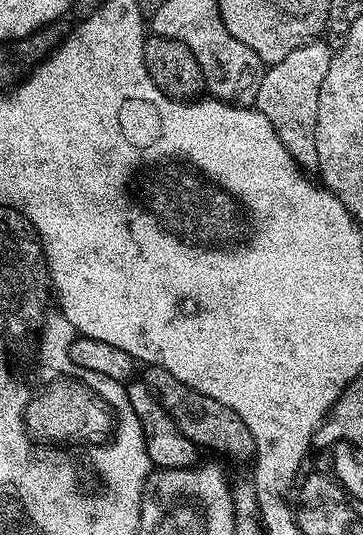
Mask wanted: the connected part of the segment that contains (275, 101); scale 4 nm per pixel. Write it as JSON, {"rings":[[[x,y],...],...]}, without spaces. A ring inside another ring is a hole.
{"rings":[[[312,41],[304,47],[298,47],[293,53],[289,53],[289,57],[285,57],[279,63],[270,64],[264,70],[254,102],[257,110],[265,117],[269,117],[289,157],[307,173],[314,172],[318,168],[315,132],[318,98],[332,56],[332,48],[327,48],[323,41]]]}

